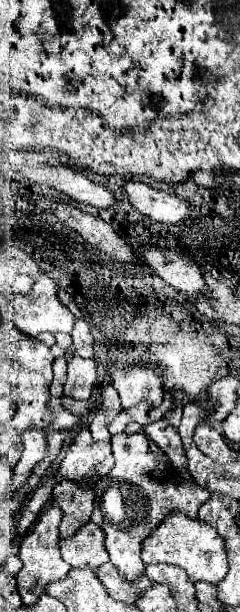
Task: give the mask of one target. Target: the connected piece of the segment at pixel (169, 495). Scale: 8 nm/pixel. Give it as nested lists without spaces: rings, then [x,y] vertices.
[[[141,432],[115,434],[111,438],[115,466],[107,476],[95,484],[95,510],[91,520],[105,532],[105,548],[119,574],[135,582],[145,570],[141,560],[143,540],[173,512],[183,512],[189,518],[197,518],[197,510],[209,500],[211,492],[199,488],[187,476],[185,470],[175,470],[167,460],[157,460],[149,452],[149,442]]]

